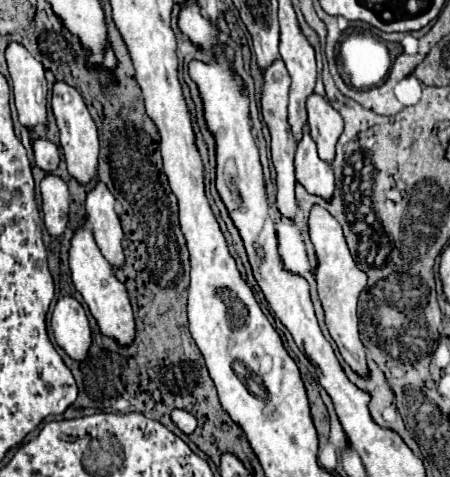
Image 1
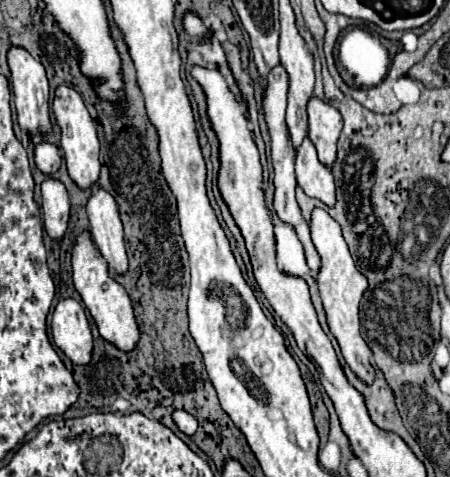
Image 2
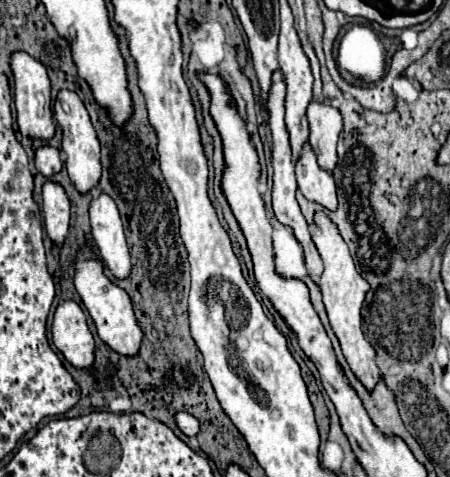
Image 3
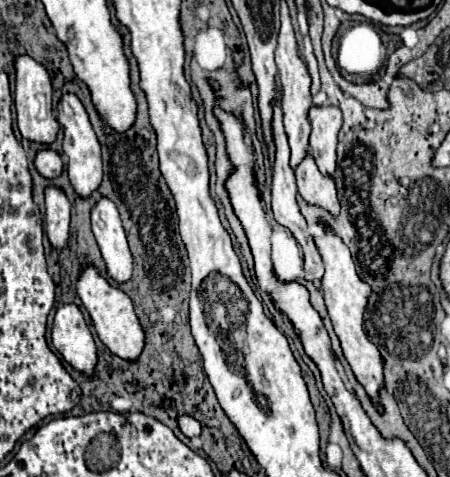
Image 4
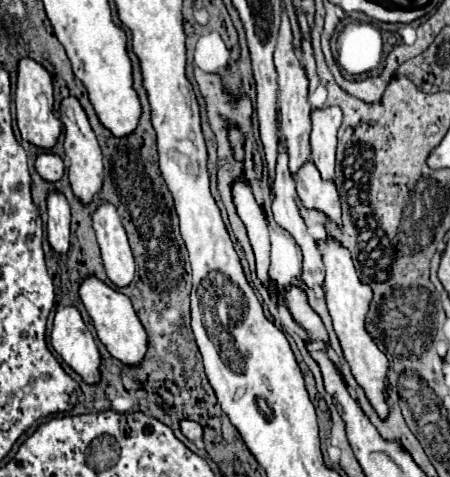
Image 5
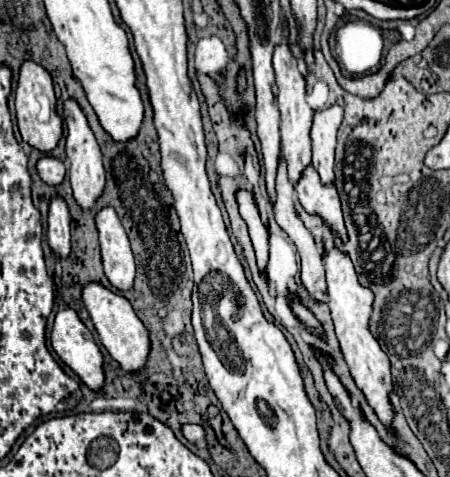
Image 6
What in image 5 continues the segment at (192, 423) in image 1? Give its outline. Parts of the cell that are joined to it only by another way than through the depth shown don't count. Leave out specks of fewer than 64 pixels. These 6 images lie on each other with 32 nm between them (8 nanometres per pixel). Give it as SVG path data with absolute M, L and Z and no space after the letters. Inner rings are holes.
M182 420L182 422L180 422L180 428L182 428L182 434L184 434L190 442L202 438L202 428L200 428L200 424L196 424L196 422Z

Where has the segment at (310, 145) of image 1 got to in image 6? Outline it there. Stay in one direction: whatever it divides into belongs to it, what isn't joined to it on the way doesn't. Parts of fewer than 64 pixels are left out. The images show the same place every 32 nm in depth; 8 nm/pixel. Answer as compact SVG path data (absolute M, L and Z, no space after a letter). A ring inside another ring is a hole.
M310 166L304 170L304 176L296 184L298 200L304 206L308 214L314 214L322 218L322 222L340 238L344 244L348 240L348 232L344 226L342 218L342 208L340 208L340 198L334 186L324 186L320 182L318 172Z

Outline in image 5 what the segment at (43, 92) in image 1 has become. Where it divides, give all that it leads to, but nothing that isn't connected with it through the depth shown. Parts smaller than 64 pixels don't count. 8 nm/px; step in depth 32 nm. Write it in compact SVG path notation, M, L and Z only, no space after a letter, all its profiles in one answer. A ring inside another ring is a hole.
M20 60L14 102L16 102L16 122L18 122L18 130L22 134L22 140L26 140L42 150L50 150L58 142L58 136L62 132L62 122L54 114L52 78L44 66L36 64L34 60Z

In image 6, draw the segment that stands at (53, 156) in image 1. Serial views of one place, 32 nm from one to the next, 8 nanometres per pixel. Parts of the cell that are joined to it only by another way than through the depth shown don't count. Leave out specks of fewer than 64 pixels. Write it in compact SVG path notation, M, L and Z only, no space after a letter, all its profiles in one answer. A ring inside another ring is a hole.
M42 158L36 168L38 168L38 176L50 186L62 184L64 174L66 174L66 168L58 158Z

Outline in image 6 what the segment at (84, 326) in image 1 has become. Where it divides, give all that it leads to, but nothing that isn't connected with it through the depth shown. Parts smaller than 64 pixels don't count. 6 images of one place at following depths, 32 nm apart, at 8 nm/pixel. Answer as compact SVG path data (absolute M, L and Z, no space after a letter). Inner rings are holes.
M66 308L62 312L56 314L54 320L54 328L52 328L52 336L50 336L50 344L54 348L54 352L58 354L58 358L74 372L80 376L80 380L94 392L100 392L104 386L104 356L100 352L100 348L94 342L94 336L90 334L90 330L80 322L78 314L72 308Z

